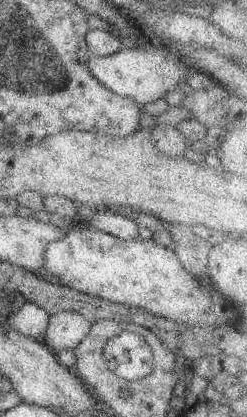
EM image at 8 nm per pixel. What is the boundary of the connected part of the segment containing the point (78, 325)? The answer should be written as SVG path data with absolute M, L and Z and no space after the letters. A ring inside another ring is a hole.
M60 311L49 316L42 342L53 353L75 348L88 331L91 323L74 311Z

